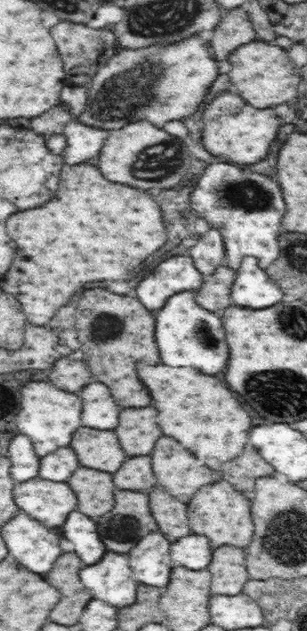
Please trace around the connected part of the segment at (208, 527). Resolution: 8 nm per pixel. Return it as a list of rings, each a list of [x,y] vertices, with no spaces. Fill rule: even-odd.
[[[215,482],[203,486],[187,506],[188,523],[192,534],[206,536],[213,549],[235,546],[245,549],[251,544],[255,525],[251,514],[252,502],[230,482]]]

